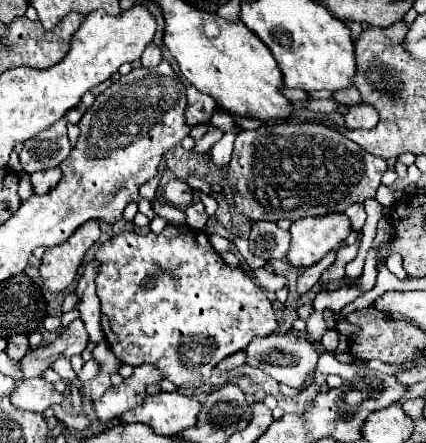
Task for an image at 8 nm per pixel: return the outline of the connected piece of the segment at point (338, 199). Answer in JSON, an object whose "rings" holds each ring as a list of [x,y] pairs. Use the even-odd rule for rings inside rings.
{"rings":[[[279,122],[273,126],[261,126],[257,130],[241,130],[235,138],[235,150],[229,162],[227,184],[233,192],[237,212],[245,214],[251,222],[281,218],[299,220],[307,216],[327,216],[349,208],[351,204],[363,204],[377,196],[381,174],[385,172],[385,160],[365,152],[359,144],[353,144],[339,130],[321,122]]]}

